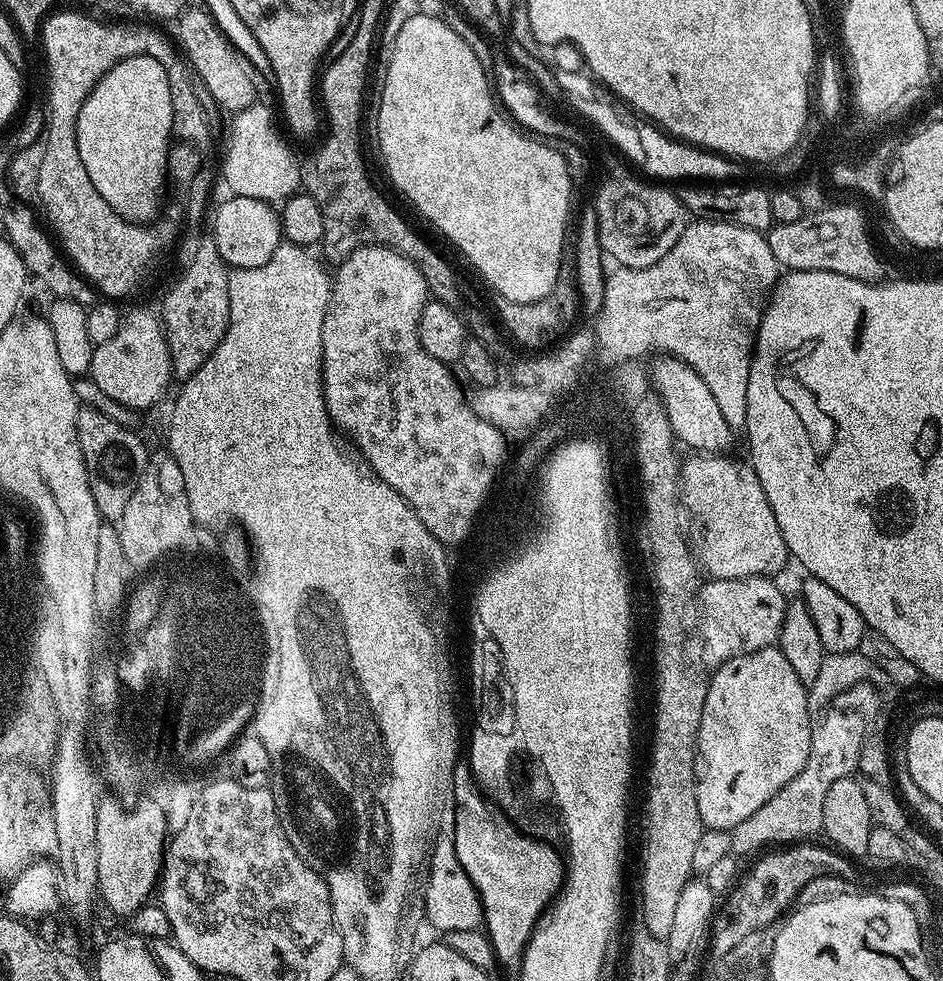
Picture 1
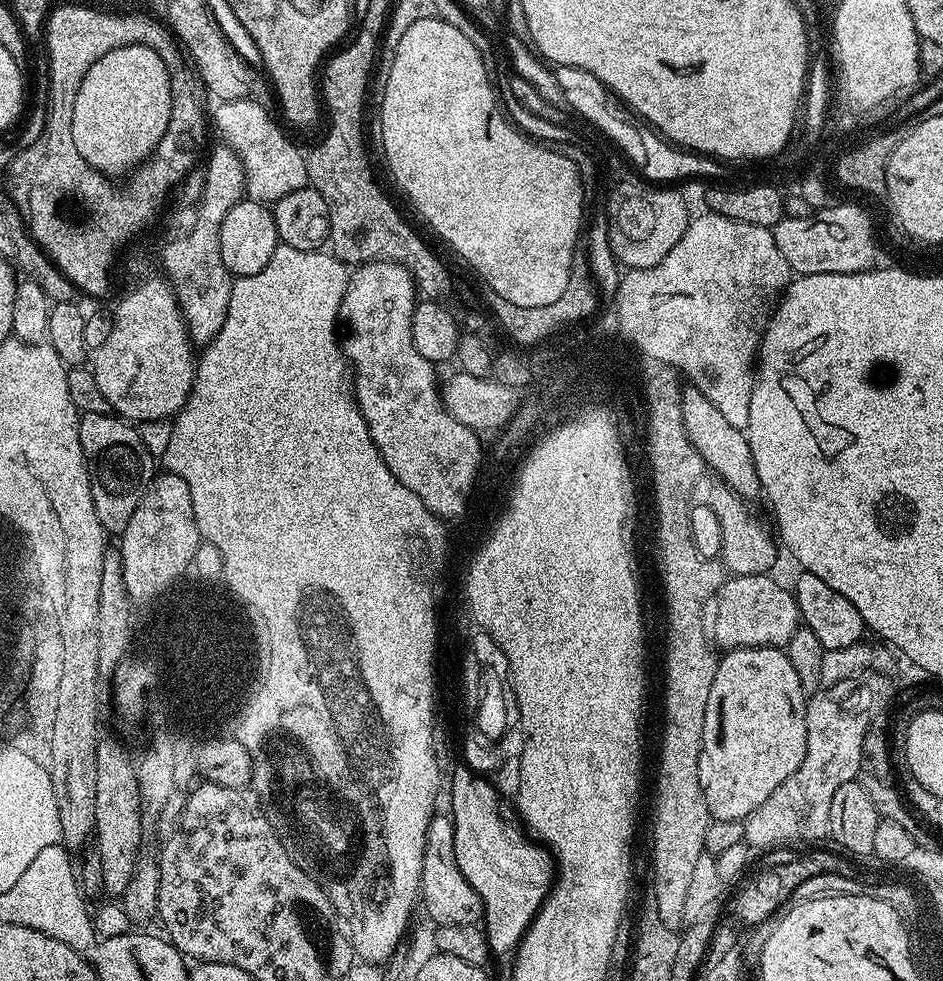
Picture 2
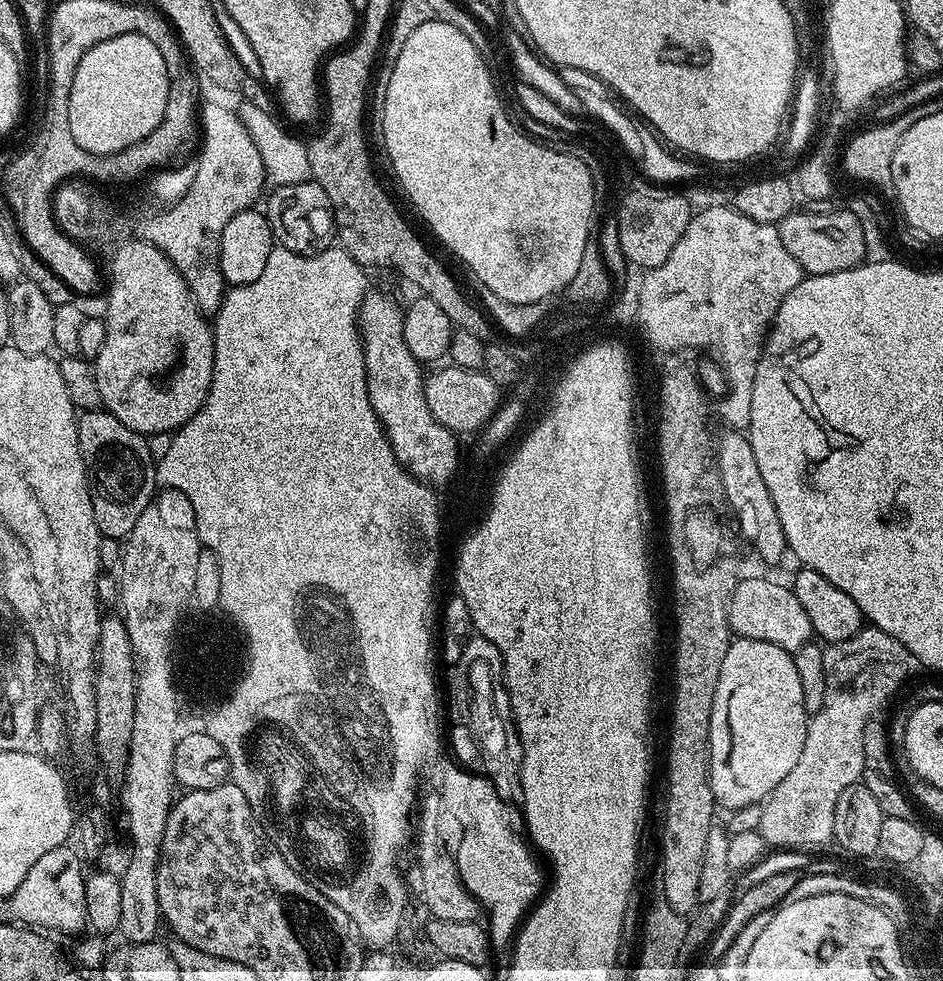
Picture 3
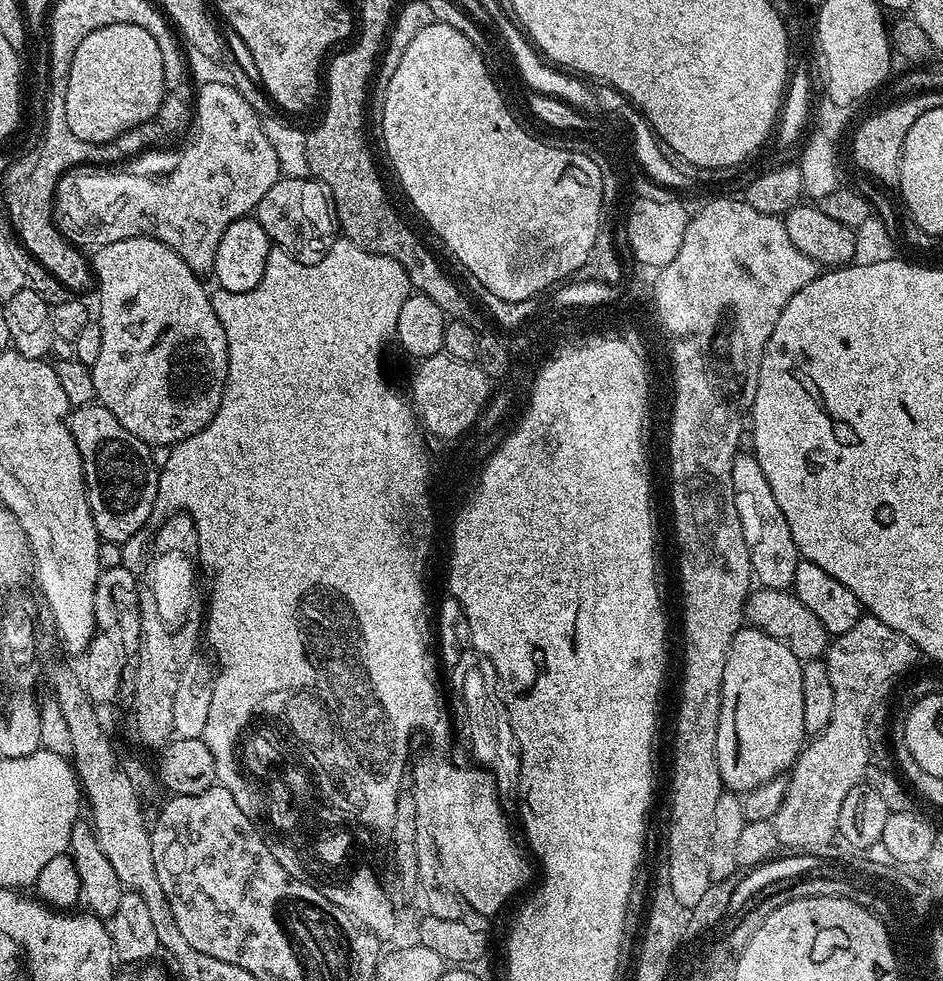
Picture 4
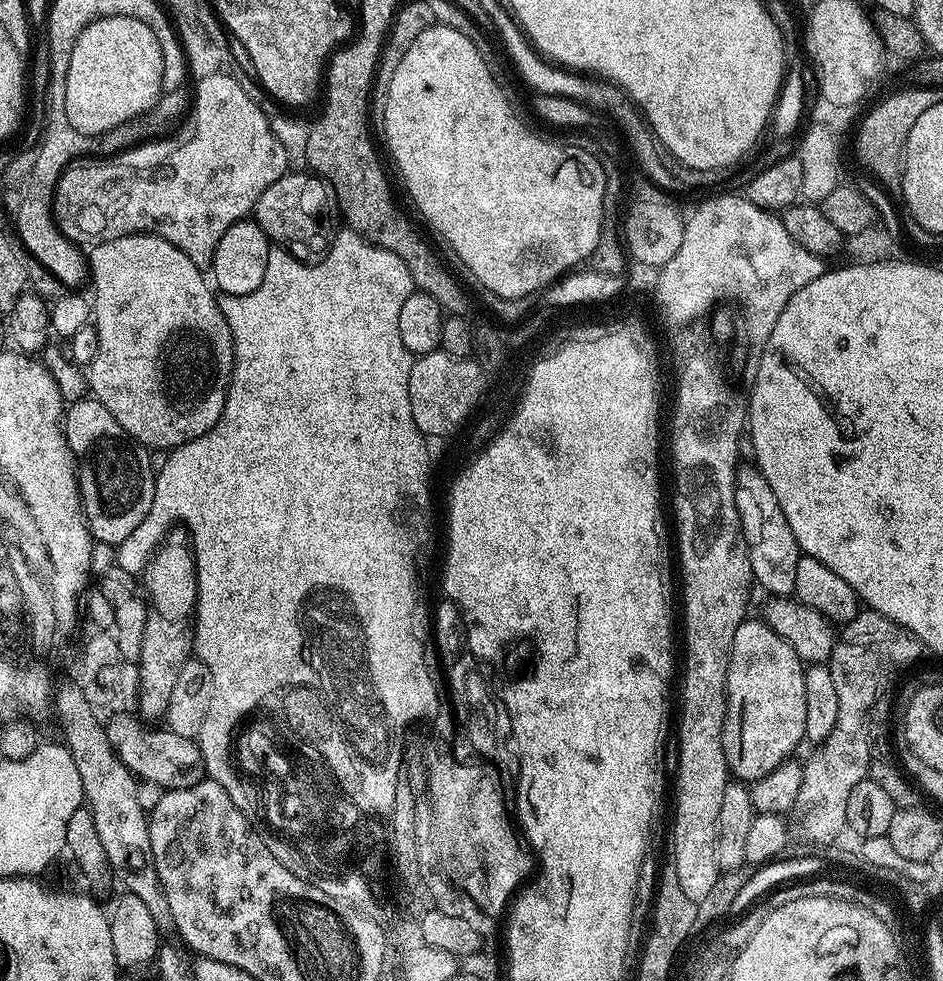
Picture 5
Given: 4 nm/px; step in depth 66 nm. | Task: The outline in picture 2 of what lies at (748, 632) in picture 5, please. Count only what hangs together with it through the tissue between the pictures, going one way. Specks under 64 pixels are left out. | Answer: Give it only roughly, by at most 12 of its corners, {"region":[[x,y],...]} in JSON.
{"region":[[787,651],[719,657],[698,778],[745,821],[806,758]]}

